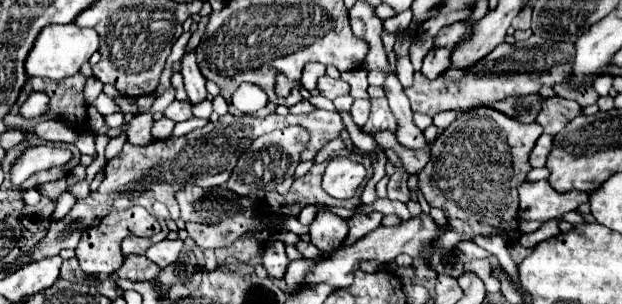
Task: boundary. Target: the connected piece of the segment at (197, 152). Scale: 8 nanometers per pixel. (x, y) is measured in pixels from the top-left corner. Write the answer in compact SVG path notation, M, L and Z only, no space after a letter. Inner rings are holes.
M314 110L310 114L286 114L286 116L278 116L278 114L268 114L266 118L254 118L254 116L232 116L232 114L224 114L220 116L216 122L210 122L202 128L196 128L184 136L174 136L162 142L150 142L146 146L132 146L132 144L124 144L122 152L116 154L112 160L108 160L106 168L104 168L104 180L100 184L100 188L96 192L90 192L86 198L78 200L74 204L74 208L62 218L50 224L46 236L36 244L30 262L38 262L44 260L48 256L56 256L62 248L76 248L80 234L84 228L96 226L100 224L102 216L110 214L112 210L126 210L132 204L134 206L144 206L144 208L152 208L154 202L164 202L170 210L170 218L176 220L178 218L178 202L174 198L174 194L178 192L178 188L182 188L184 184L194 184L194 186L202 186L202 188L216 188L222 186L230 174L232 168L238 162L238 154L242 154L246 150L246 144L250 144L252 140L256 140L262 134L268 134L276 128L286 128L286 126L302 126L310 132L310 140L306 144L306 148L300 152L300 160L312 160L318 150L340 136L340 132L344 130L344 124L340 120L338 112L328 112L328 110Z

